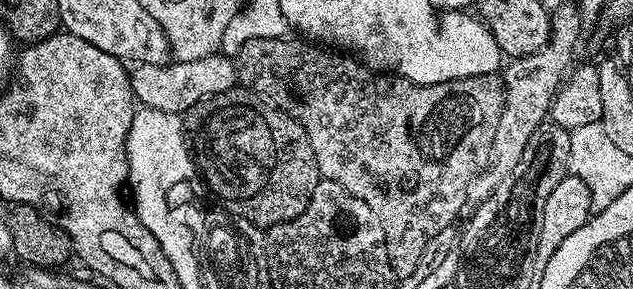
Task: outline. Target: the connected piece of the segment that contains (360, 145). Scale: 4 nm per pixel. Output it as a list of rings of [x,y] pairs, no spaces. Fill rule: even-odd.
[[[256,38],[252,42],[248,42],[238,52],[236,57],[236,67],[238,70],[237,83],[243,88],[247,88],[250,92],[254,92],[260,99],[265,100],[268,104],[273,104],[276,108],[281,108],[282,111],[287,112],[293,120],[300,122],[300,126],[304,126],[304,130],[308,134],[308,138],[312,142],[312,150],[314,151],[314,157],[318,163],[318,175],[321,179],[331,180],[336,182],[340,186],[344,186],[344,190],[348,190],[348,194],[352,194],[356,198],[361,200],[370,200],[370,204],[374,204],[372,214],[376,216],[382,216],[381,224],[386,224],[386,230],[384,234],[390,232],[390,237],[386,239],[386,245],[394,244],[394,248],[398,248],[398,252],[405,252],[406,256],[418,256],[417,239],[421,239],[422,236],[428,236],[430,239],[434,237],[434,228],[438,228],[438,224],[444,224],[447,228],[451,227],[455,223],[458,215],[462,212],[462,207],[467,207],[468,201],[466,195],[470,189],[470,184],[478,176],[479,172],[490,163],[490,151],[492,150],[492,138],[496,138],[496,125],[500,123],[500,114],[504,110],[504,98],[506,97],[506,82],[505,79],[498,72],[492,74],[476,74],[475,76],[469,76],[468,78],[456,78],[455,80],[449,80],[448,82],[436,82],[435,84],[414,84],[410,80],[405,80],[403,76],[396,76],[393,74],[383,74],[375,69],[366,67],[361,60],[349,55],[343,54],[338,50],[327,50],[325,47],[319,46],[314,42],[307,42],[302,38],[294,38],[298,40],[290,40],[291,38]],[[366,172],[382,172],[382,176],[390,176],[390,188],[386,188],[386,200],[382,200],[382,192],[374,192],[374,188],[366,188],[366,180],[370,180],[370,176],[366,176]]]

